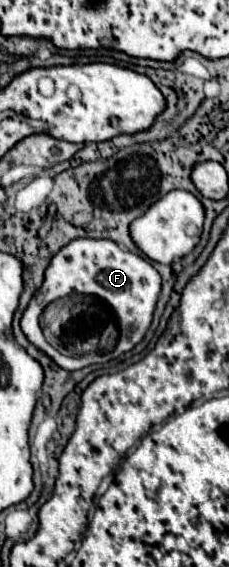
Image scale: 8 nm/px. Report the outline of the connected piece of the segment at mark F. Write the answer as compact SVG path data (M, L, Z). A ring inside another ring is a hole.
M75 239L69 245L65 245L53 259L51 265L45 271L45 281L41 289L31 299L29 307L23 313L21 329L27 335L27 339L37 345L43 353L47 353L59 367L67 371L83 369L91 363L105 363L109 359L119 357L121 353L131 351L149 331L153 313L157 307L157 299L161 293L161 275L159 271L141 255L135 255L127 249L121 249L111 239ZM67 293L91 293L95 297L103 297L117 313L119 317L119 345L111 349L109 353L87 353L79 357L70 357L55 353L51 345L47 345L41 329L39 329L39 313L55 299L65 297Z

